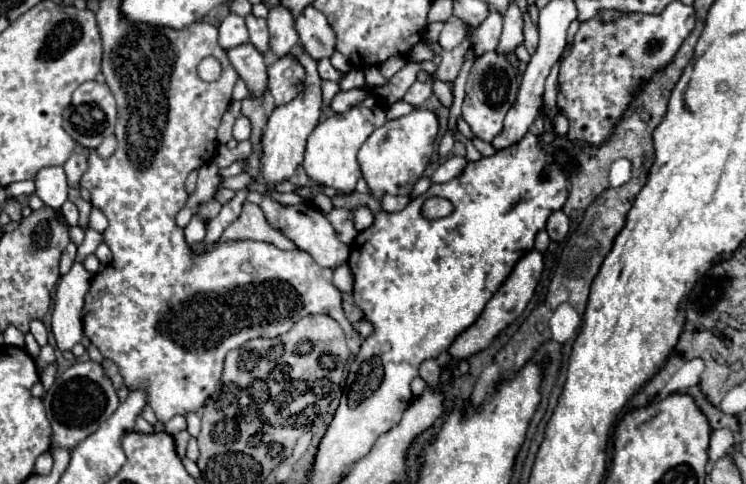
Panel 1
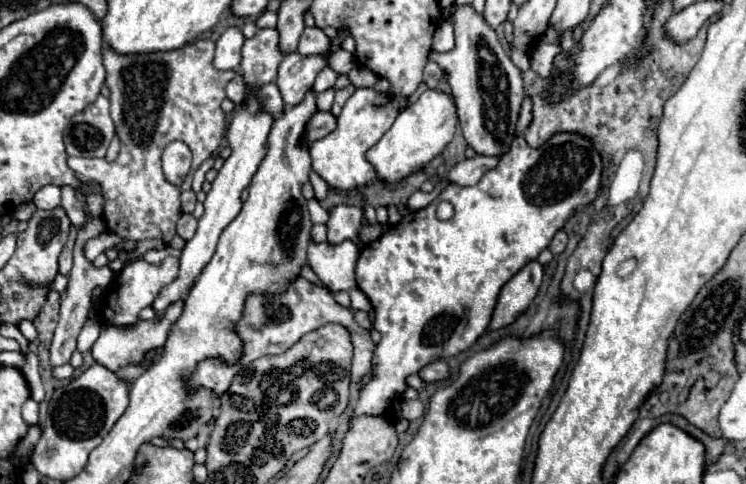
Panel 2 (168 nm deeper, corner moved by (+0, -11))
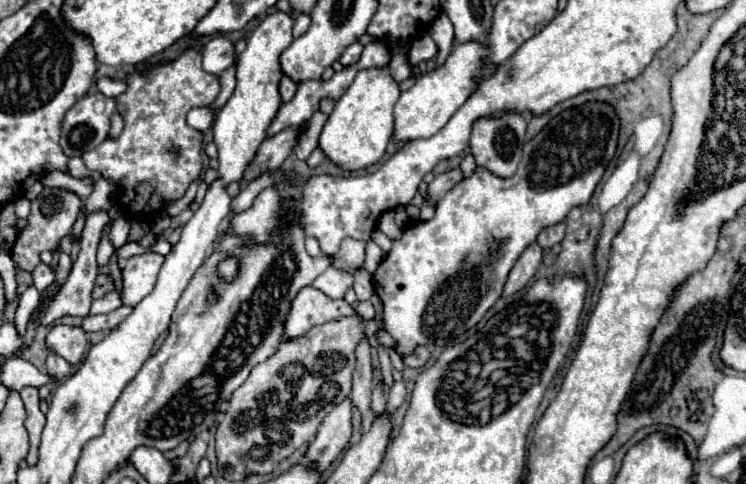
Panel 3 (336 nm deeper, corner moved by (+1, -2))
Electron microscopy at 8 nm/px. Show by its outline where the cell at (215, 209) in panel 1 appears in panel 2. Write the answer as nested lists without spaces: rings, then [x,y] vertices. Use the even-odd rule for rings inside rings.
[[[182,214],[182,218],[178,220],[178,226],[176,226],[176,234],[182,236],[184,240],[190,240],[196,232],[196,218],[192,214]]]

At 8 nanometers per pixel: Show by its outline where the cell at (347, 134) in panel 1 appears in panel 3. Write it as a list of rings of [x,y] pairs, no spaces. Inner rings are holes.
[[[389,65],[359,71],[343,97],[335,101],[335,109],[323,127],[319,147],[325,155],[347,171],[367,169],[377,163],[385,153],[389,137],[393,135],[393,105],[397,103],[399,93],[399,83],[391,77]]]

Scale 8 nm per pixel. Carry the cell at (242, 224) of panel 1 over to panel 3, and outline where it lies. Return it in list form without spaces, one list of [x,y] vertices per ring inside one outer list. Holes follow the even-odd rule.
[[[333,265],[313,281],[313,287],[323,291],[331,299],[343,299],[351,285],[353,285],[353,275],[349,271],[341,271]]]

